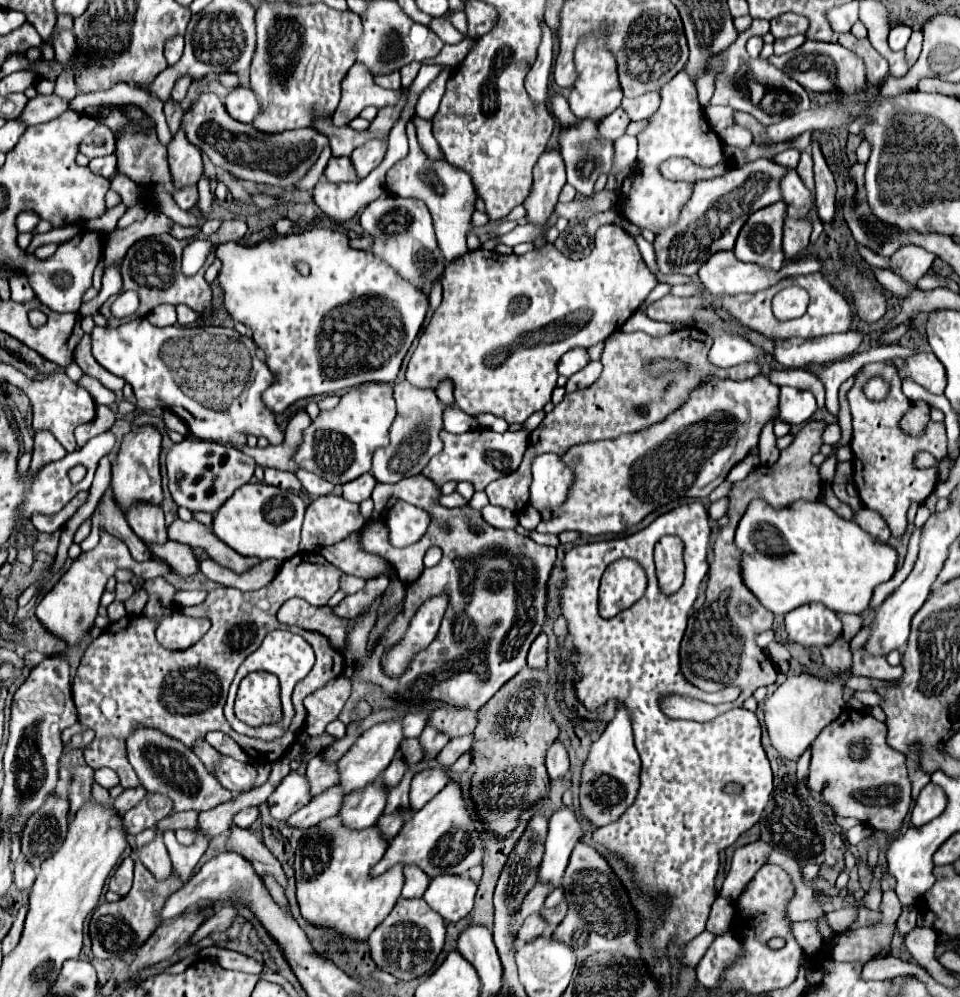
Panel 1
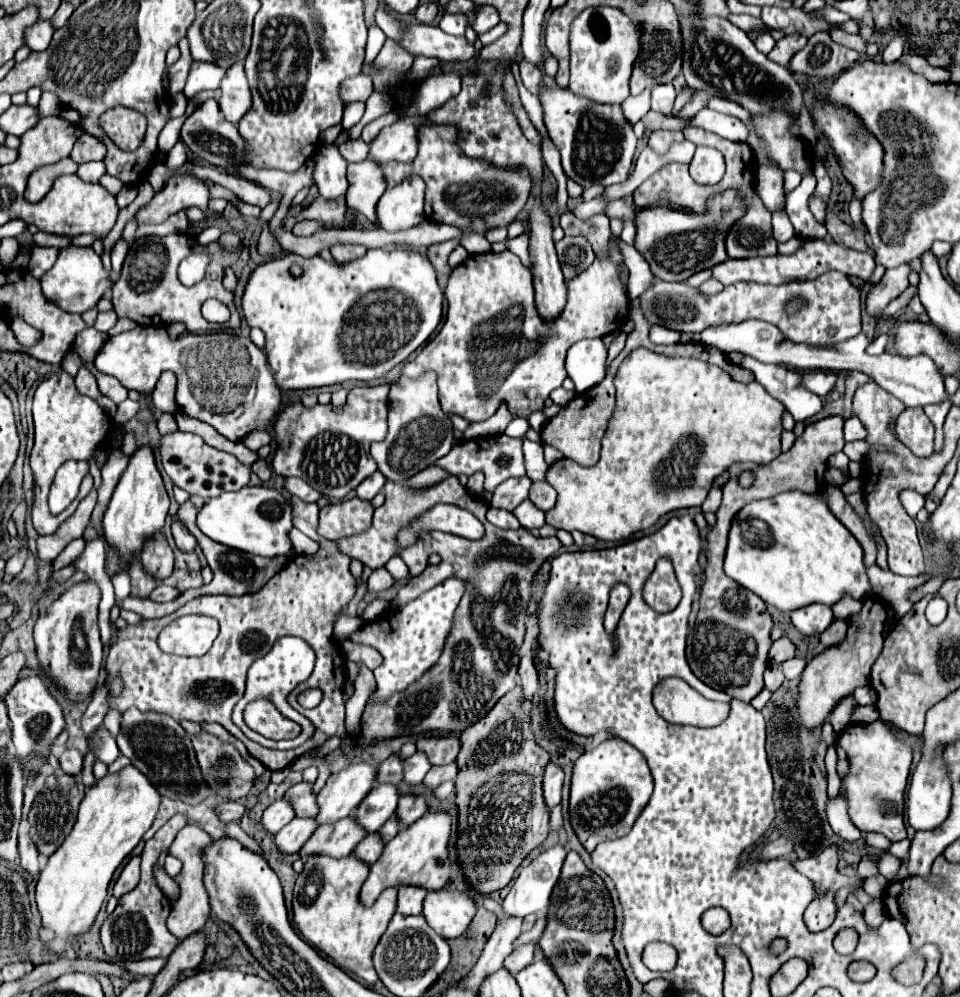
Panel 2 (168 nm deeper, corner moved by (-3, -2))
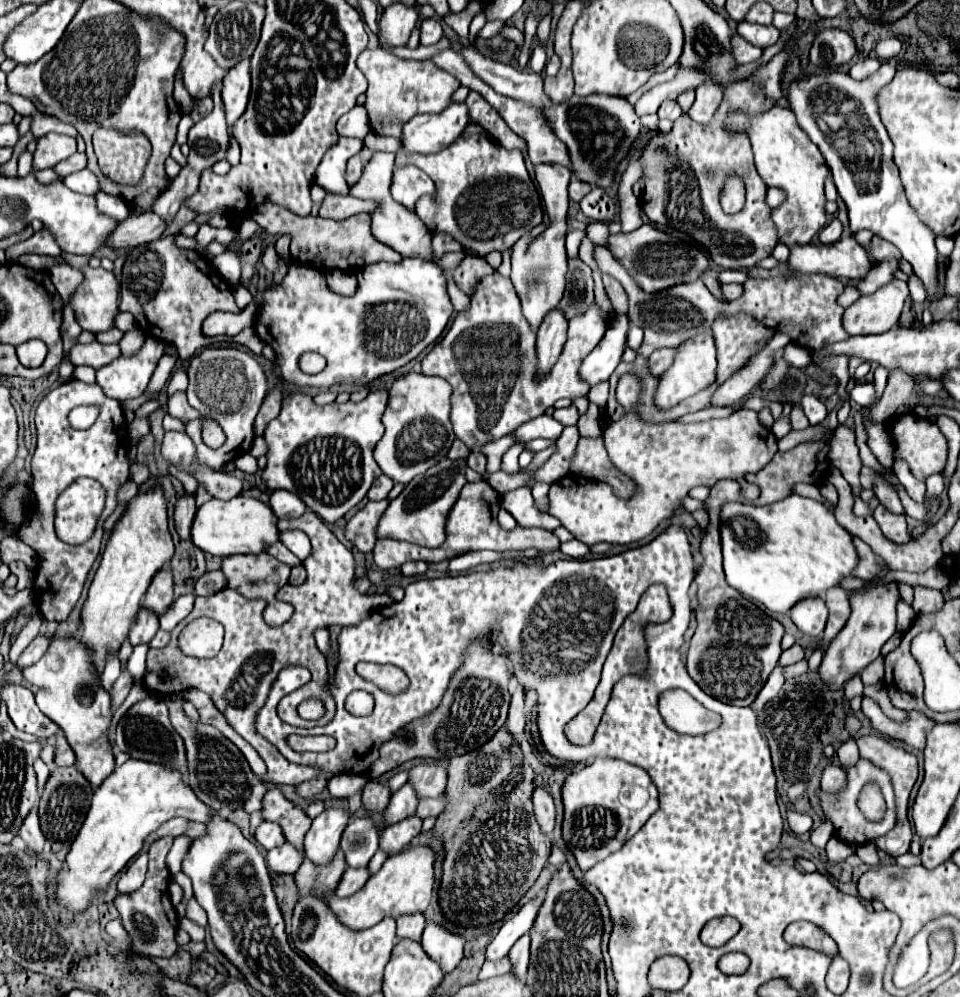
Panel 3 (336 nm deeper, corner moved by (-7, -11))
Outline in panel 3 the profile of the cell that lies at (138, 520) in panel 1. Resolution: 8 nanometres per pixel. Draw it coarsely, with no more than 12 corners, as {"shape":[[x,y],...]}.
{"shape":[[168,567],[154,575],[144,607],[158,615],[174,601],[174,579]]}

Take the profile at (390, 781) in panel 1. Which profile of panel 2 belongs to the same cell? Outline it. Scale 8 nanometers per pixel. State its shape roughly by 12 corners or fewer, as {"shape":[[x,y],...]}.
{"shape":[[378,784],[352,818],[366,834],[396,812],[396,786]]}

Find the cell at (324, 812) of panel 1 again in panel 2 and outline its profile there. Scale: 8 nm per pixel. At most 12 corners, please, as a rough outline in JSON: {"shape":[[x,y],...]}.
{"shape":[[294,818],[274,836],[294,854],[316,830],[314,818]]}

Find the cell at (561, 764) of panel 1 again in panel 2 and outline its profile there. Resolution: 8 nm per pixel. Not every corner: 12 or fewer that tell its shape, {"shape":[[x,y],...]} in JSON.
{"shape":[[548,764],[542,778],[548,808],[560,804],[564,772]]}

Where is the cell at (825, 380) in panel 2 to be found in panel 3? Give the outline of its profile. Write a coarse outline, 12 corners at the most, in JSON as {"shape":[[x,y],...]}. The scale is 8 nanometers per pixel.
{"shape":[[856,383],[849,398],[862,407],[875,397],[873,383]]}

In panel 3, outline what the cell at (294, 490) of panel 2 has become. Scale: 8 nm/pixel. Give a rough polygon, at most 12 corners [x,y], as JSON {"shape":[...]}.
{"shape":[[284,489],[272,493],[270,507],[278,519],[300,517],[308,505]]}

